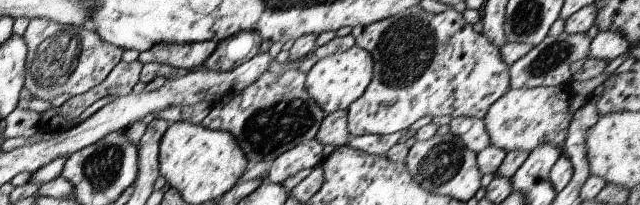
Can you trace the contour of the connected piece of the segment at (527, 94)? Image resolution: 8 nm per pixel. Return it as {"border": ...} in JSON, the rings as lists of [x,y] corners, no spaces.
{"border":[[[538,86],[535,88],[521,87],[508,90],[484,117],[486,131],[490,143],[506,153],[514,150],[534,151],[542,143],[550,143],[562,152],[570,121],[576,111],[570,113],[570,100],[574,93],[563,86]]]}

